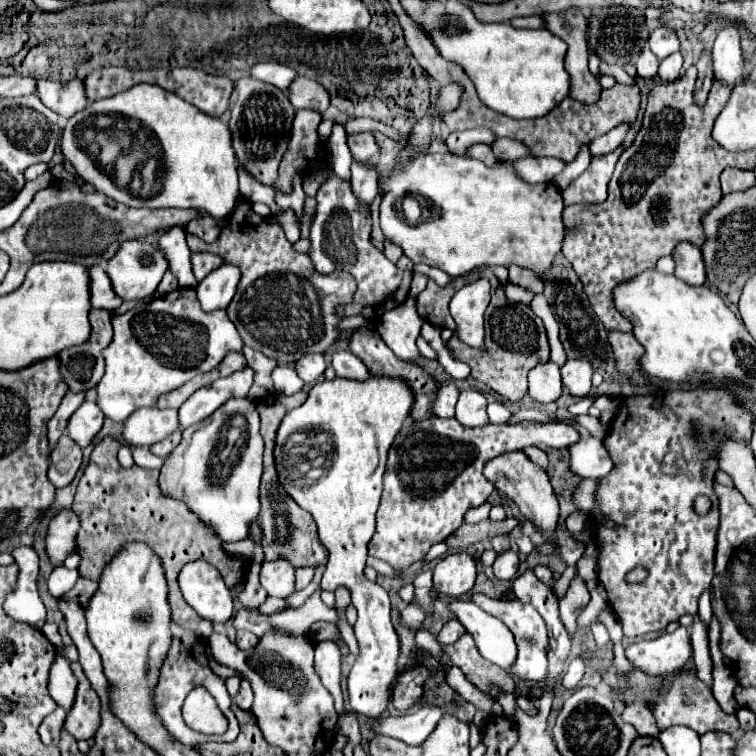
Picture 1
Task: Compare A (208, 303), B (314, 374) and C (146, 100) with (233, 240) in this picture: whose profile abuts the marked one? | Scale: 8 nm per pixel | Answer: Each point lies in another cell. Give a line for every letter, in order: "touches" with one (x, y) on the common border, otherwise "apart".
A: touches (238, 283)
B: touches (306, 354)
C: touches (234, 208)

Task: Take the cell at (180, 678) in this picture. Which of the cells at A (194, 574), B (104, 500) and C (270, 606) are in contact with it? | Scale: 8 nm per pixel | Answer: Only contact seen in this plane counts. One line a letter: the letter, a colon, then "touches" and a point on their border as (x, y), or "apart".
A: apart
B: touches (189, 630)
C: apart

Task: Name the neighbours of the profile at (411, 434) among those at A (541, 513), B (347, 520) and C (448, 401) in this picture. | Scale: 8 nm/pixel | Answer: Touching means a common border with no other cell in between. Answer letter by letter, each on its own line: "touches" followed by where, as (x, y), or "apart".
A: touches (491, 459)
B: touches (381, 486)
C: touches (444, 417)

